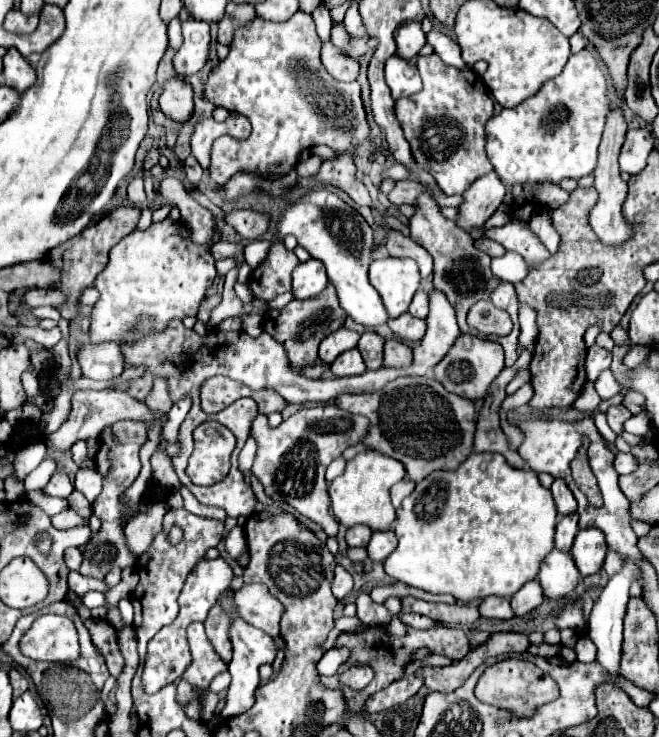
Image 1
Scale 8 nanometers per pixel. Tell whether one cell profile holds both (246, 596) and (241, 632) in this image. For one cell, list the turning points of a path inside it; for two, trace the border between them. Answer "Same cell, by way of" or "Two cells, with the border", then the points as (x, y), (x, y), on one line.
Two cells, with the border (232, 594), (236, 614), (244, 622), (254, 626), (254, 628), (263, 630), (266, 634), (270, 634), (270, 636), (276, 637)

